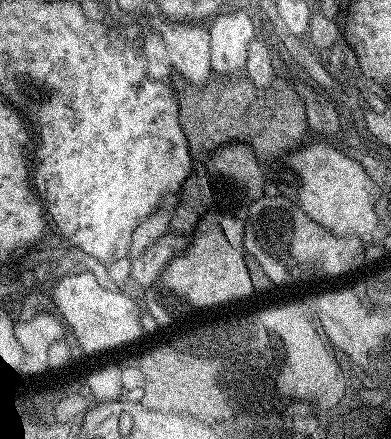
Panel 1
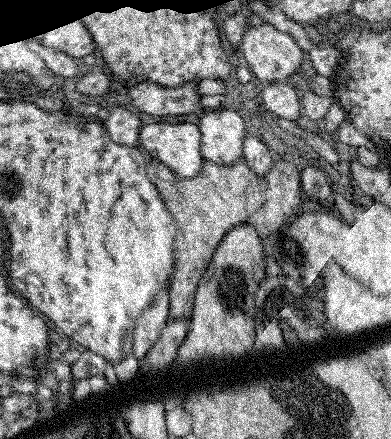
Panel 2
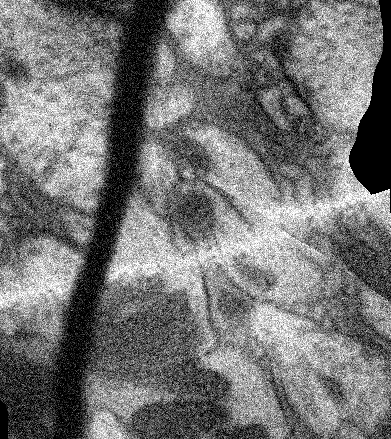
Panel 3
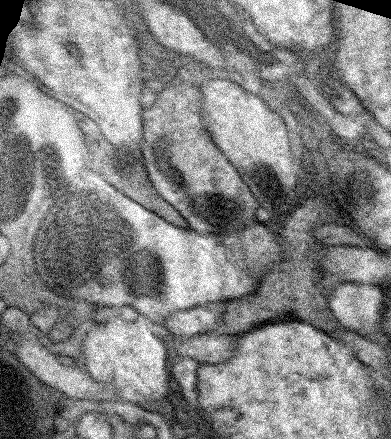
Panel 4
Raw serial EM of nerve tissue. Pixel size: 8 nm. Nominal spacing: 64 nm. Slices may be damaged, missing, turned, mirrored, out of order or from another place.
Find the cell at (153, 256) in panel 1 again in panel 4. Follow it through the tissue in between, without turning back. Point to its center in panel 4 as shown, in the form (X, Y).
(203, 318)

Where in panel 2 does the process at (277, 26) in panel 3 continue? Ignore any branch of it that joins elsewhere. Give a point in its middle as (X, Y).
(336, 115)

